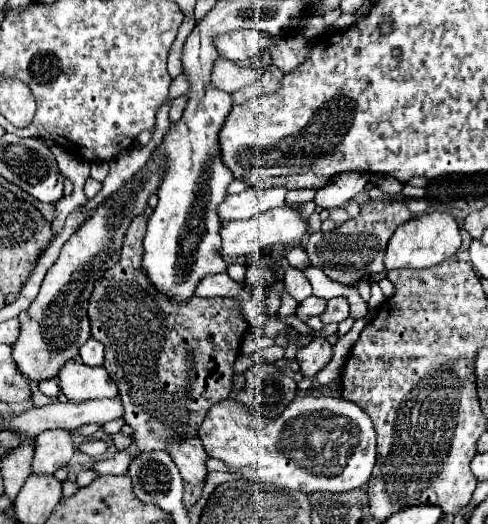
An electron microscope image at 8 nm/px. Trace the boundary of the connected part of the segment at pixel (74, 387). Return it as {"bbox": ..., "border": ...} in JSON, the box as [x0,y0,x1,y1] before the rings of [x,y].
{"bbox":[59,361,117,403],"border":[[[69,361],[69,365],[61,367],[59,387],[61,393],[73,403],[117,397],[117,385],[107,375],[105,367],[87,367],[77,361]]]}

